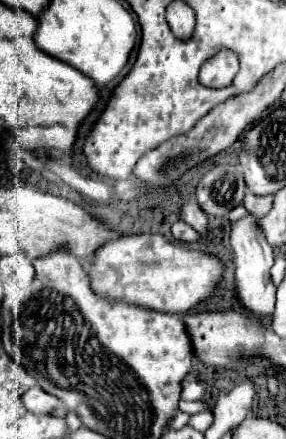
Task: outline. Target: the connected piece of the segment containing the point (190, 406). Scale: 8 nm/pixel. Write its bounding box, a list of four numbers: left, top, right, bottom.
[178,401,212,415]

